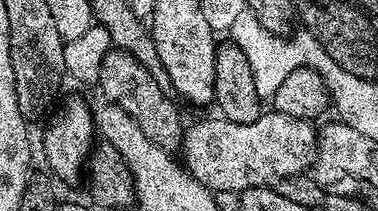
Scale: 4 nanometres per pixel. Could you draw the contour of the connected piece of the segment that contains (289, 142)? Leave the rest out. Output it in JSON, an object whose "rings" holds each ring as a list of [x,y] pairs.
{"rings":[[[270,110],[251,124],[215,118],[202,120],[191,128],[189,125],[180,156],[186,171],[211,192],[241,194],[249,188],[265,188],[289,176],[303,175],[313,165],[315,151],[316,128],[311,121]]]}

